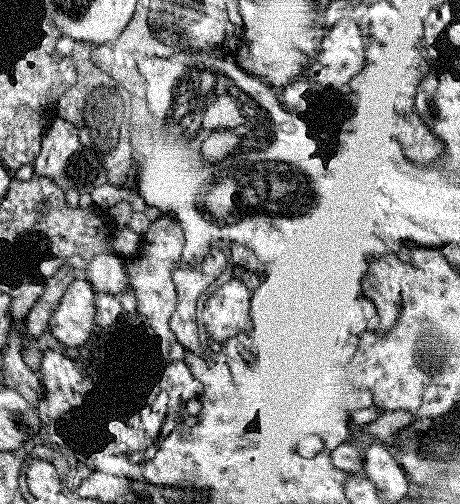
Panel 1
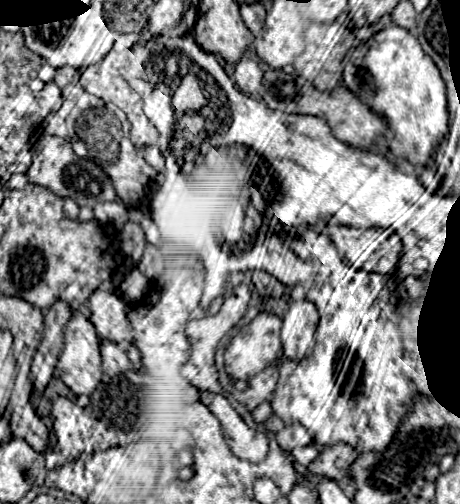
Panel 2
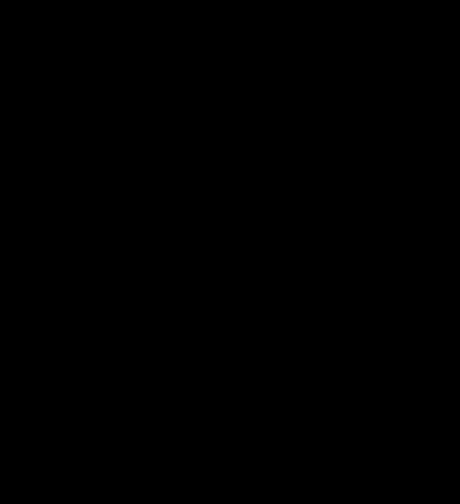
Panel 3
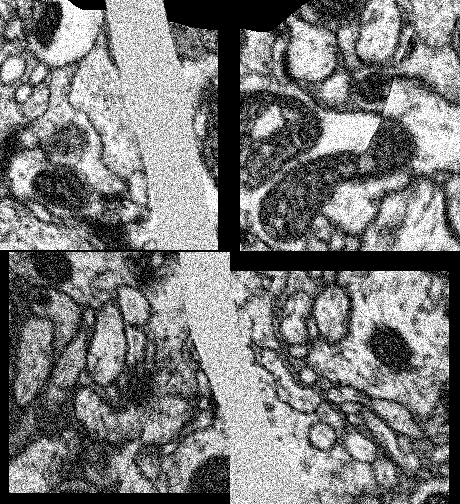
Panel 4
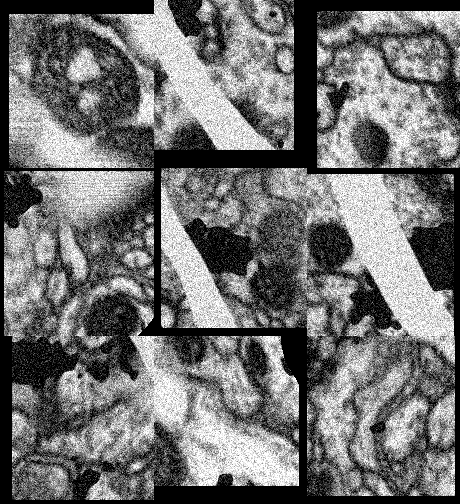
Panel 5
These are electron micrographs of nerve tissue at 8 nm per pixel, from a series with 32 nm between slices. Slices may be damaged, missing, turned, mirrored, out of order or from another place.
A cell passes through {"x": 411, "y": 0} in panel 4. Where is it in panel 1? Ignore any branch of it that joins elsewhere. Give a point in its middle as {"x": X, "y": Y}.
{"x": 380, "y": 21}

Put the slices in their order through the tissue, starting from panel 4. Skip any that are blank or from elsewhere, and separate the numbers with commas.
4, 5, 2, 1

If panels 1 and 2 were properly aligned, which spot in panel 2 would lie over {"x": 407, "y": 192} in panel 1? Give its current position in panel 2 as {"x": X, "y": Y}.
{"x": 339, "y": 172}

